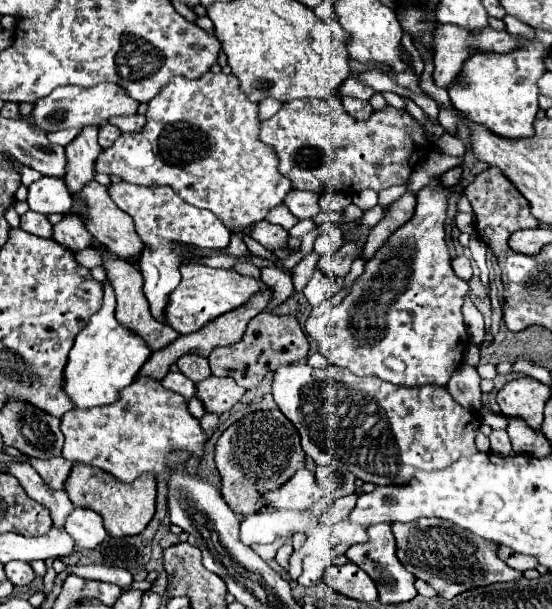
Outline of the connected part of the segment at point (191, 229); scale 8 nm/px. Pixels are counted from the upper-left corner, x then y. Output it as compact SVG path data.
M120 180L108 186L108 194L114 200L114 204L122 212L130 214L136 222L136 232L146 246L138 262L138 268L144 276L144 294L150 302L150 312L154 320L166 324L164 312L170 292L174 292L174 288L180 284L180 266L190 260L204 258L206 256L202 252L204 248L206 250L226 248L230 242L230 230L210 210L202 210L186 204L168 186L162 188L138 186Z

